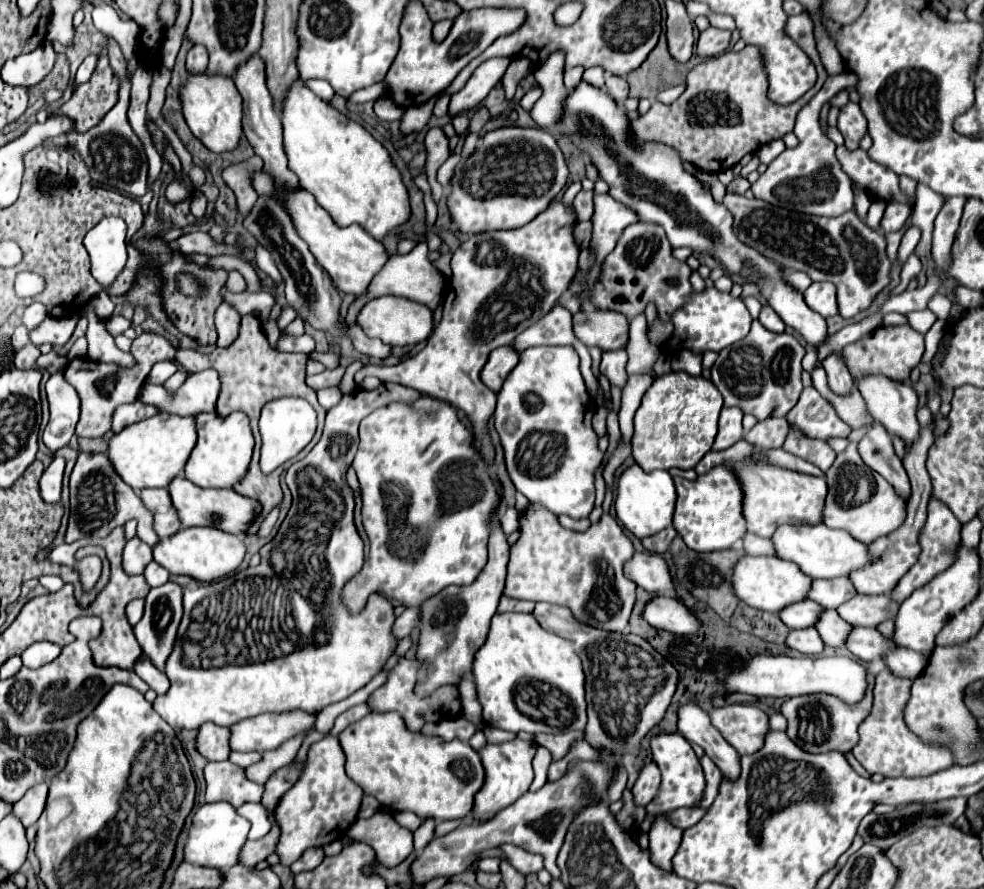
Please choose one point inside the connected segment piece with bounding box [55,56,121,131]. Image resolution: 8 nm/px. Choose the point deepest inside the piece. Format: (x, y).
(94, 98)

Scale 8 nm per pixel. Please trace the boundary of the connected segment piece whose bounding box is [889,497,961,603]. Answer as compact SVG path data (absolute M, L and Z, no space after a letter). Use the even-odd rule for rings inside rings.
M931 497L929 501L929 515L927 515L927 523L921 531L921 537L919 537L919 543L921 543L921 557L919 561L911 567L911 571L897 583L897 587L889 593L891 599L895 601L903 601L905 597L909 597L917 587L925 585L931 577L935 577L937 573L941 573L943 569L947 569L947 565L951 565L951 549L955 545L959 545L961 537L959 537L959 531L961 531L961 523L955 519L955 515L947 509L947 505L939 503L935 497Z

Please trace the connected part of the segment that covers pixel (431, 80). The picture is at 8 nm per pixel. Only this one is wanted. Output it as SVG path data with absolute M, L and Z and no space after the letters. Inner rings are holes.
M411 1L407 5L403 23L399 29L401 31L399 55L395 57L395 63L391 65L385 77L391 99L395 99L395 103L403 107L413 107L413 105L421 105L423 101L429 101L431 97L439 95L445 87L449 87L451 81L457 77L457 73L469 61L479 57L497 37L513 33L515 29L519 29L523 21L525 21L523 9L507 9L507 7L473 9L473 11L461 13L455 19L453 29L443 43L433 43L431 41L431 19L427 17L421 3Z

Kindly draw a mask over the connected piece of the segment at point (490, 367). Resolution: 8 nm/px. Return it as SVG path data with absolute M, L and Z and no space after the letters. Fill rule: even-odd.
M503 345L503 349L495 349L495 353L491 353L487 365L483 367L483 383L487 387L491 387L491 391L499 391L505 377L515 369L515 365L519 363L521 353L515 353L515 349L511 349L511 345Z

